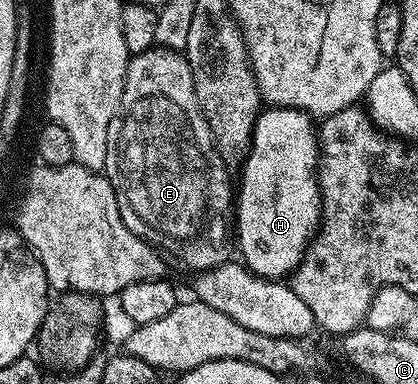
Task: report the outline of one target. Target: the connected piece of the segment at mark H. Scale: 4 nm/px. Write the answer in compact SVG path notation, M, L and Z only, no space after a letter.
M262 108L257 114L249 153L239 166L241 182L235 185L235 241L241 244L246 269L270 279L285 279L301 264L310 241L321 227L321 188L317 182L319 129L302 109Z

